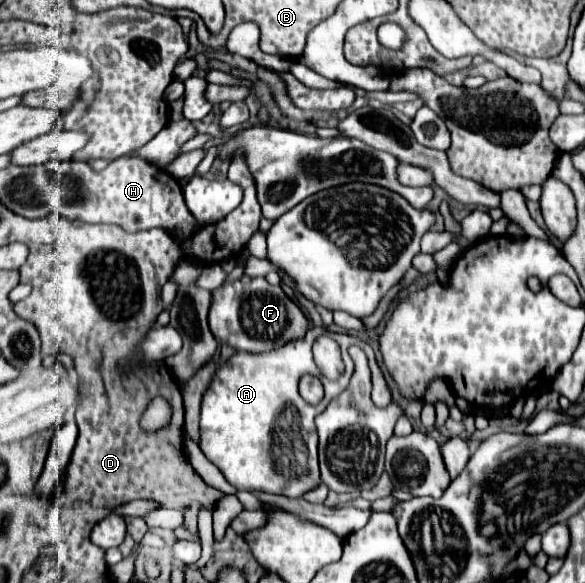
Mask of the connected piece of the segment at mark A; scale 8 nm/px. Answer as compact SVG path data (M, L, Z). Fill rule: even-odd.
M311 327L303 339L295 339L269 353L235 353L215 371L201 401L199 447L231 485L235 485L239 491L253 489L287 497L301 497L303 493L317 487L319 463L315 417L349 385L353 375L353 361L347 355L349 345L359 345L365 351L373 375L371 399L377 407L387 407L391 403L391 391L375 361L371 345L359 337L333 333L325 327ZM319 335L331 335L341 347L345 371L335 381L323 377L313 361L311 345ZM303 373L311 373L323 381L325 397L317 407L303 403L299 397L297 383Z

